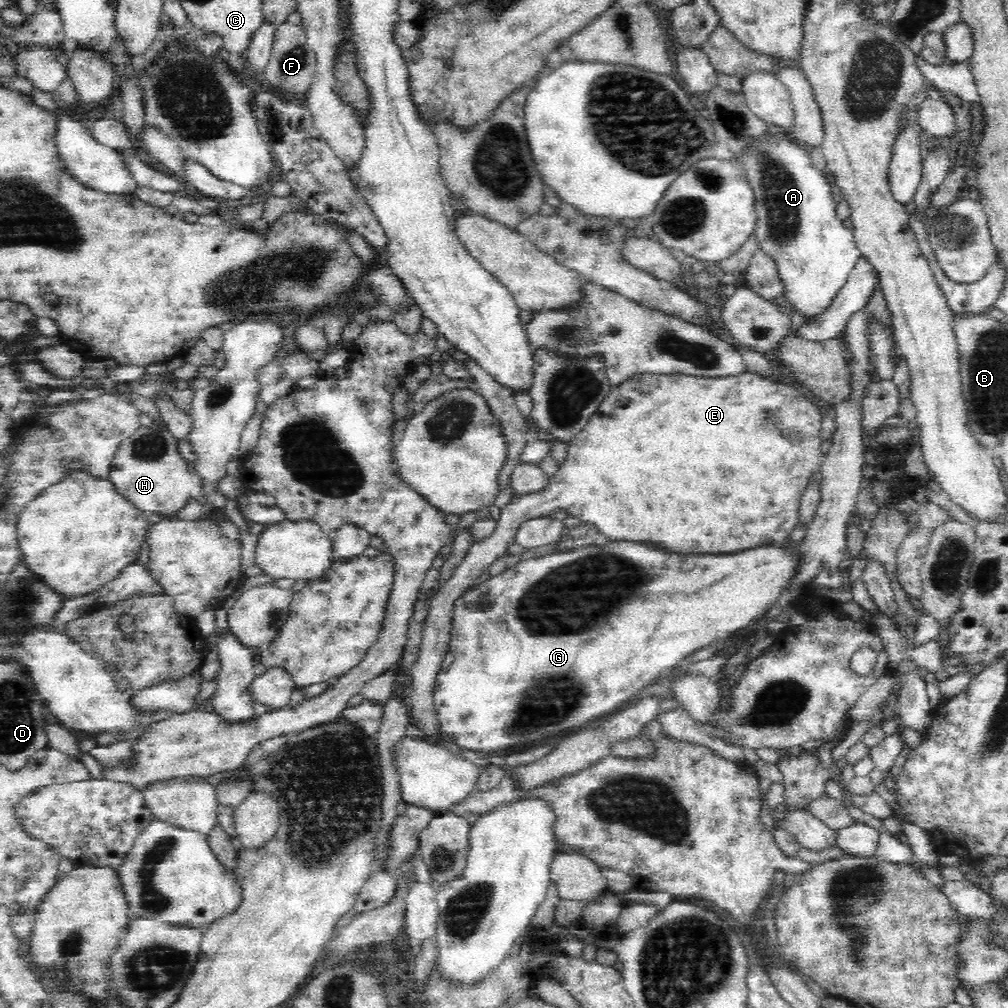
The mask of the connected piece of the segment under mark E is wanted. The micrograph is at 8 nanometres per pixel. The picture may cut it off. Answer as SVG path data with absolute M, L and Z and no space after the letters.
M750 371L730 377L706 378L697 376L686 376L685 374L660 374L660 373L634 373L621 383L613 386L604 400L599 404L596 412L590 415L584 430L575 434L568 443L568 452L562 465L549 481L544 490L536 491L533 494L526 494L516 497L512 502L508 502L502 508L502 514L498 518L496 530L480 541L476 541L468 550L466 558L448 580L441 584L435 597L431 598L427 615L424 619L424 630L422 630L422 640L420 640L419 651L416 662L410 670L410 681L408 682L409 706L411 706L411 722L418 728L424 736L424 740L432 744L442 745L444 742L444 731L440 728L440 720L434 704L434 690L437 674L440 672L441 664L448 653L450 642L450 627L452 615L456 601L468 590L468 586L474 584L480 575L485 573L488 568L501 556L508 555L509 547L515 544L520 526L527 521L558 516L572 516L580 518L582 522L594 524L598 534L606 539L606 542L626 541L626 542L646 542L658 550L664 552L674 552L674 554L734 554L740 553L740 550L760 549L760 546L781 548L785 543L786 537L793 532L798 525L798 508L804 491L809 484L809 478L812 473L819 470L825 454L820 449L820 423L823 414L816 401L810 401L802 389L795 388L792 384L782 381L774 381L770 377L764 377L758 373Z

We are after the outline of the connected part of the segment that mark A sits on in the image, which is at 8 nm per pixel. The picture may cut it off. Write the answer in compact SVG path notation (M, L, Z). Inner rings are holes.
M782 136L782 142L774 138L774 143L770 144L756 142L740 160L744 163L744 174L755 196L757 219L754 234L759 240L759 247L775 262L777 276L784 287L782 300L788 302L792 313L804 316L807 322L816 322L816 318L828 310L836 294L846 284L849 272L861 255L853 230L846 228L836 216L832 183L826 181L824 174L814 167L809 151L800 147L794 138Z

